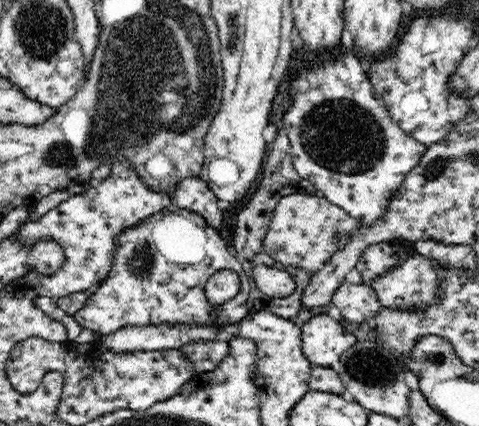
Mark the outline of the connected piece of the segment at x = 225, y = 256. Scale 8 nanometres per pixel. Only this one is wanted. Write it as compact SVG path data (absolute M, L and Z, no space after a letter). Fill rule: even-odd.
M176 205L166 206L158 213L144 218L138 226L127 227L116 236L114 260L110 273L99 283L98 289L85 300L84 306L73 317L84 328L93 330L98 336L112 334L118 328L146 325L232 325L240 324L248 316L248 294L250 294L250 277L230 253L226 241L214 234L209 222L192 210ZM218 270L230 270L238 274L239 291L234 298L213 306L205 295L205 284Z

